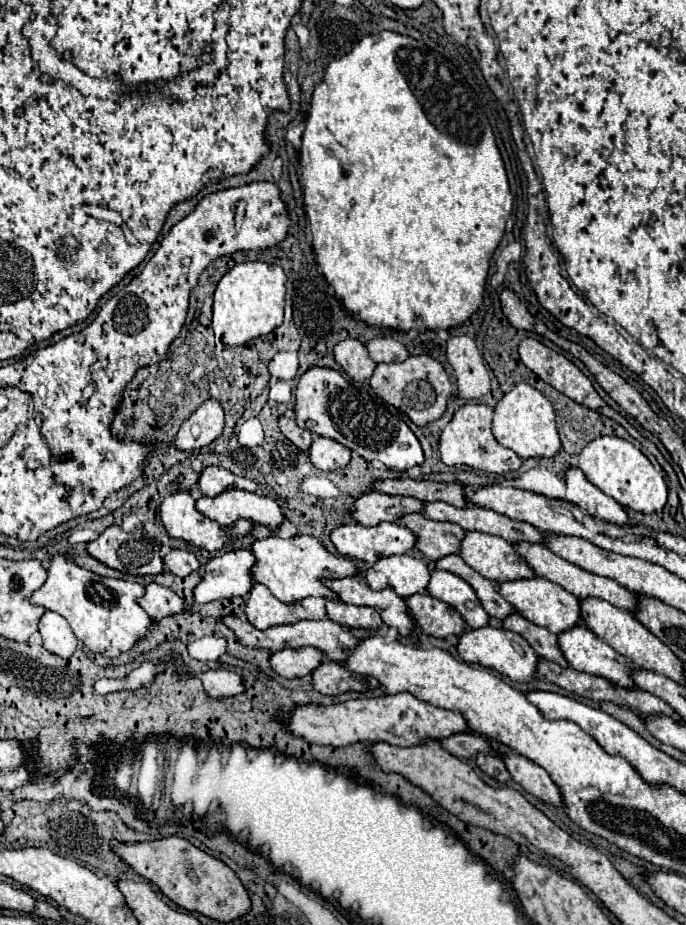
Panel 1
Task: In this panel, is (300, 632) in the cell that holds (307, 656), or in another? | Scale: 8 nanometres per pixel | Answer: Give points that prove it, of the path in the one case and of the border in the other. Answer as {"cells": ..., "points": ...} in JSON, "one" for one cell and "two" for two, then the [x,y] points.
{"cells":"two","points":[[273,653],[278,650],[284,650],[284,648],[313,646],[321,650],[326,658]]}

